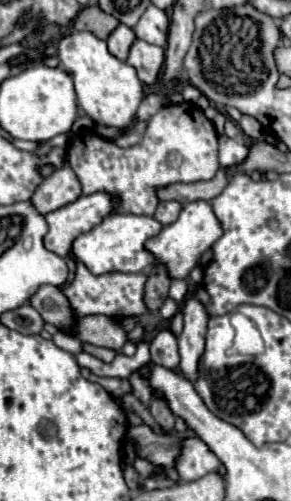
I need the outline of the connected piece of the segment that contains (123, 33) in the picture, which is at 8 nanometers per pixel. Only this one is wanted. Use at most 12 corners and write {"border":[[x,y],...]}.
{"border":[[120,24],[108,38],[108,50],[126,60],[136,32]]}

